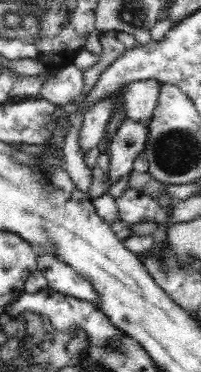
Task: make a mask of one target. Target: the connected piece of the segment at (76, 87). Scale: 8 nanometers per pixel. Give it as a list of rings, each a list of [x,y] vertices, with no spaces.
[[[67,65],[59,69],[56,77],[53,77],[51,81],[45,81],[39,96],[42,96],[55,106],[74,103],[76,99],[81,97],[81,93],[83,93],[83,88],[85,87],[85,75],[83,72],[84,70],[80,70],[75,65]]]

